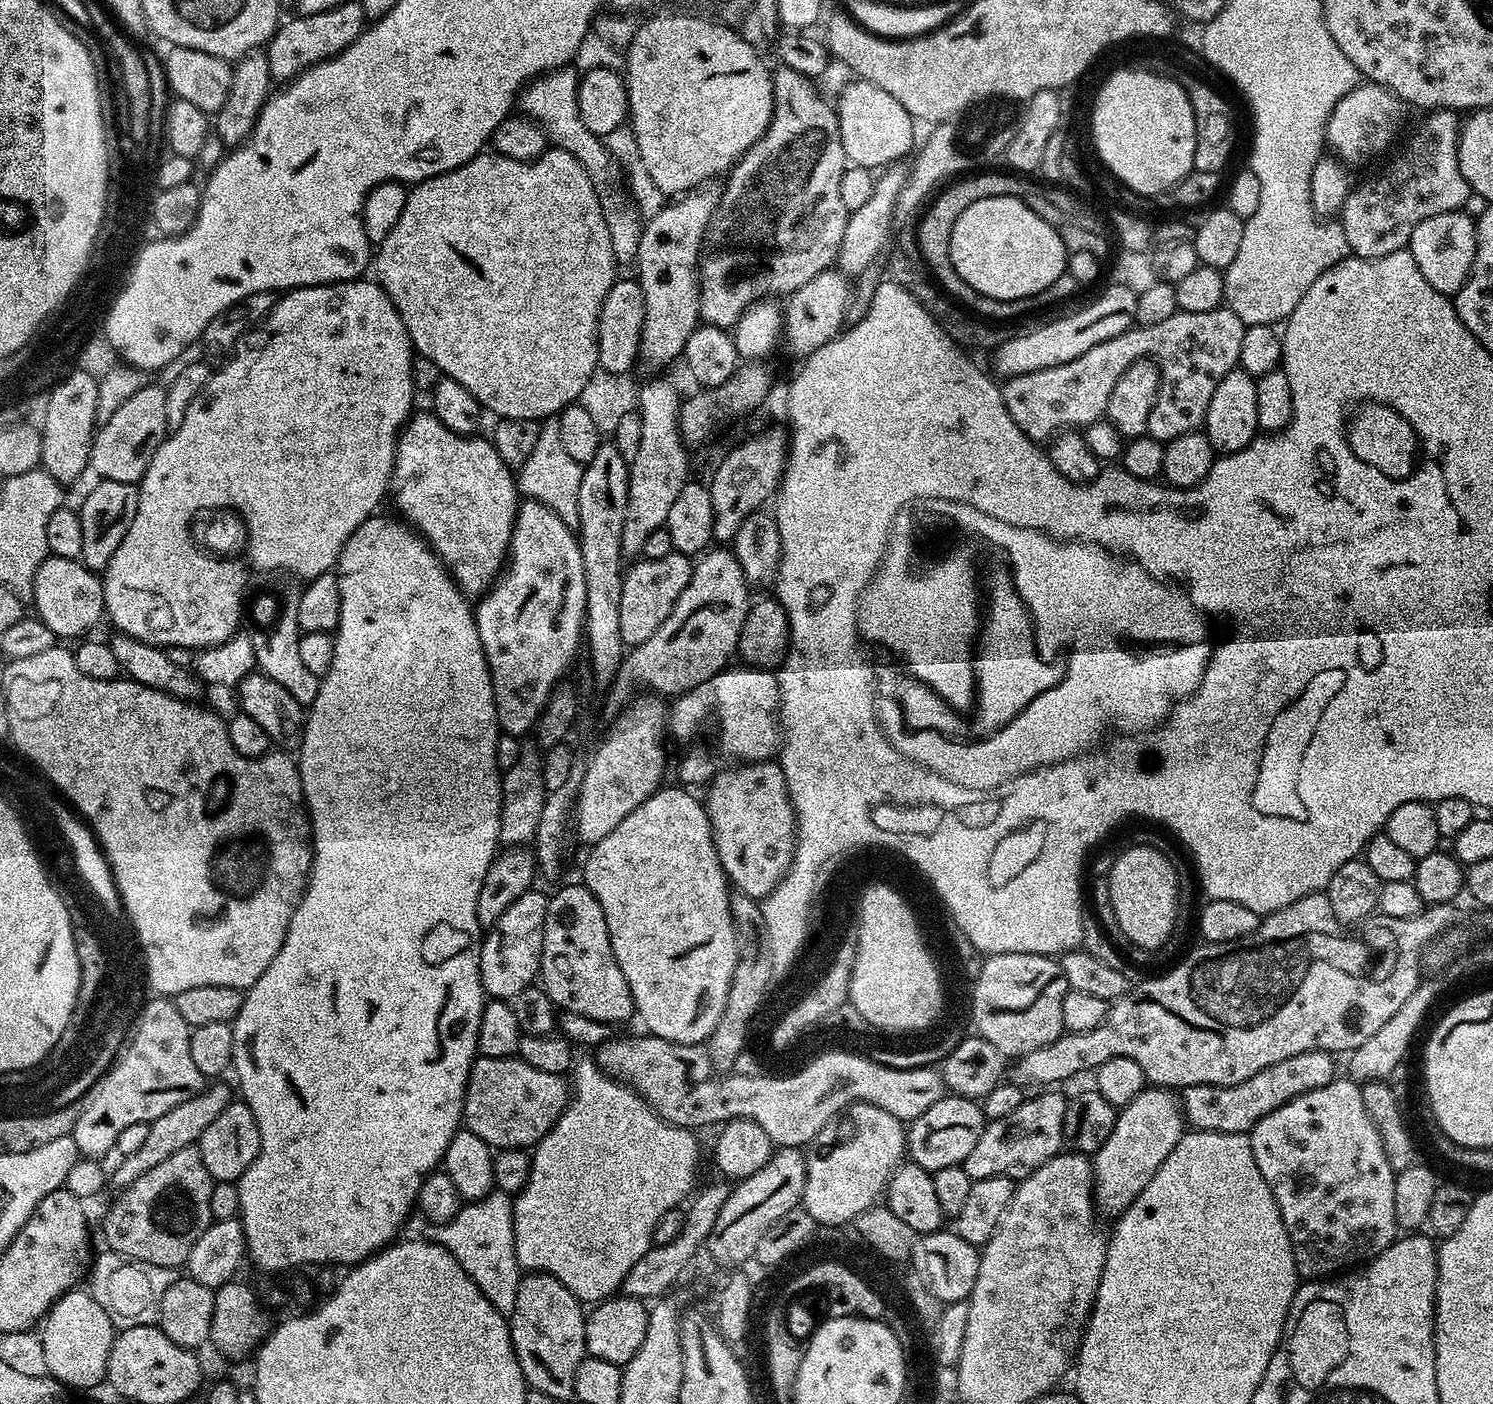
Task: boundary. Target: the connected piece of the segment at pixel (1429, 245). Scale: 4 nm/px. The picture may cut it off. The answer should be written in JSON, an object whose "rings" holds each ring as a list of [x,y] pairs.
{"rings":[[[1463,210],[1434,214],[1434,218],[1426,218],[1426,222],[1418,222],[1418,226],[1414,226],[1408,248],[1414,262],[1418,262],[1418,270],[1422,270],[1422,278],[1426,278],[1426,282],[1430,282],[1430,286],[1444,296],[1455,297],[1456,292],[1462,290],[1474,262],[1475,219]]]}

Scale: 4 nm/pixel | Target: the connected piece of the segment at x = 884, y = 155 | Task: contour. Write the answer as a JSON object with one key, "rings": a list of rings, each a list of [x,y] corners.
{"rings":[[[859,78],[851,82],[853,84],[841,90],[840,101],[834,104],[847,163],[873,170],[895,165],[908,151],[913,151],[914,121],[911,114],[905,110],[902,102],[898,102],[898,98],[890,98],[886,90]]]}

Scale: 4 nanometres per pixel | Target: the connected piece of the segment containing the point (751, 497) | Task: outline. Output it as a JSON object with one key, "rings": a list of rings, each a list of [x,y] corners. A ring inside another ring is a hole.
{"rings":[[[772,428],[737,448],[732,448],[720,460],[716,473],[712,476],[712,484],[707,485],[710,502],[714,502],[714,530],[712,539],[716,542],[731,542],[734,534],[738,534],[738,526],[746,522],[750,514],[761,511],[764,504],[775,497],[780,480],[784,476],[784,468],[788,465],[790,436],[787,431]]]}

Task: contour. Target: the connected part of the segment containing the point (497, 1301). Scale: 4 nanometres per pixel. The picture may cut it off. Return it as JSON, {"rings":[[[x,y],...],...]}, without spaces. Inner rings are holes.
{"rings":[[[493,1190],[480,1200],[465,1203],[454,1218],[445,1224],[423,1225],[423,1239],[433,1240],[458,1258],[462,1270],[486,1294],[486,1298],[500,1313],[508,1318],[512,1315],[514,1277],[514,1218],[512,1217],[513,1197],[509,1193]]]}

